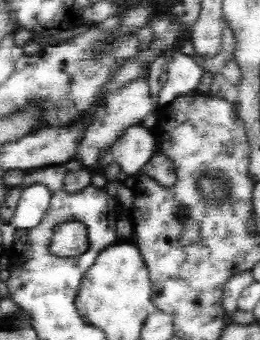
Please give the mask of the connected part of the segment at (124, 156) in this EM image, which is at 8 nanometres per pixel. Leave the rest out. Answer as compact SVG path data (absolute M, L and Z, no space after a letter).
M141 125L128 129L125 136L109 152L108 163L119 163L128 177L136 177L158 150L152 130Z

